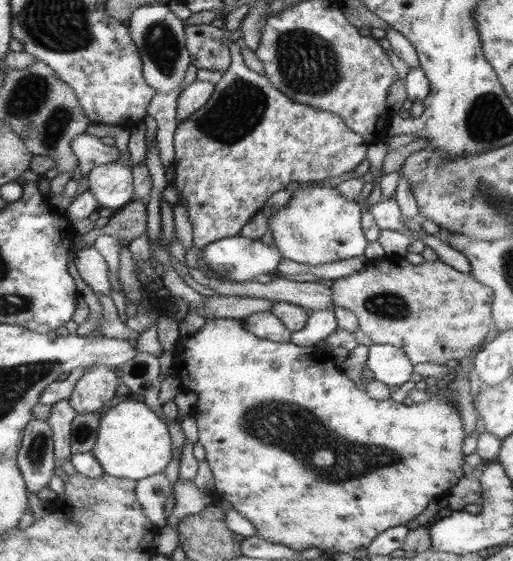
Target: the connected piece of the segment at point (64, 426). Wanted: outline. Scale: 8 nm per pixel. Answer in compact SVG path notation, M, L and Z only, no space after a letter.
M63 399L51 405L49 422L53 431L53 444L55 459L67 459L71 457L70 431L71 422L76 416L76 411L69 405L69 399Z

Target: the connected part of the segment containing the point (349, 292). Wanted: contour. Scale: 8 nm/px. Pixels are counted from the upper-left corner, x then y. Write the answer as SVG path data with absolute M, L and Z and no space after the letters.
M404 258L366 259L362 270L333 280L330 288L333 305L353 312L358 329L369 337L372 344L397 346L415 364L430 362L445 365L447 360L461 361L469 357L471 349L483 342L494 324L494 319L491 318L493 291L471 277L469 272L458 272L439 260L424 260L415 265Z

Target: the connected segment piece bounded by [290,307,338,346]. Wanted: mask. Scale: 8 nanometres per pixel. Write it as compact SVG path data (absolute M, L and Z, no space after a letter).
M325 307L312 311L306 325L290 334L290 341L297 346L313 346L328 337L337 327L332 307Z

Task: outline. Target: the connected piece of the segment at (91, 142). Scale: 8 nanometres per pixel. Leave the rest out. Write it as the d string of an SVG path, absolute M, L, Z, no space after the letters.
M86 132L73 136L69 147L79 162L79 175L82 178L85 178L88 172L96 166L115 163L117 156L119 156L119 150L116 147L105 145L99 141L99 137Z

